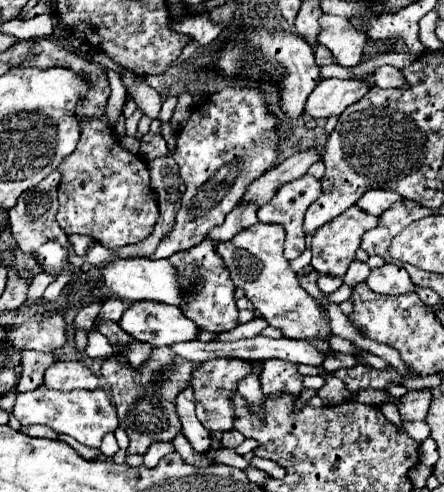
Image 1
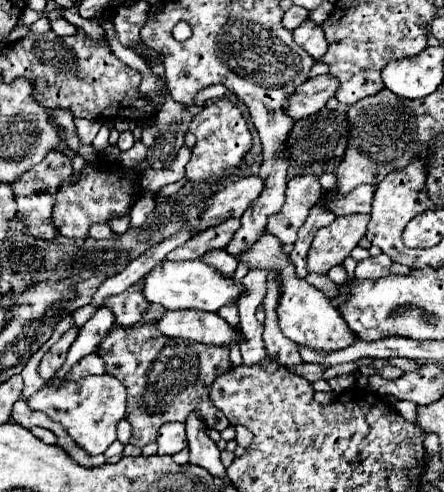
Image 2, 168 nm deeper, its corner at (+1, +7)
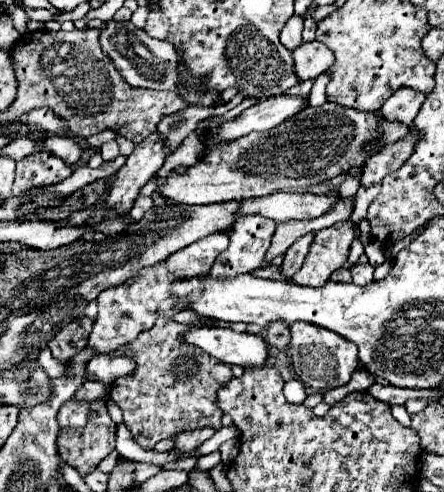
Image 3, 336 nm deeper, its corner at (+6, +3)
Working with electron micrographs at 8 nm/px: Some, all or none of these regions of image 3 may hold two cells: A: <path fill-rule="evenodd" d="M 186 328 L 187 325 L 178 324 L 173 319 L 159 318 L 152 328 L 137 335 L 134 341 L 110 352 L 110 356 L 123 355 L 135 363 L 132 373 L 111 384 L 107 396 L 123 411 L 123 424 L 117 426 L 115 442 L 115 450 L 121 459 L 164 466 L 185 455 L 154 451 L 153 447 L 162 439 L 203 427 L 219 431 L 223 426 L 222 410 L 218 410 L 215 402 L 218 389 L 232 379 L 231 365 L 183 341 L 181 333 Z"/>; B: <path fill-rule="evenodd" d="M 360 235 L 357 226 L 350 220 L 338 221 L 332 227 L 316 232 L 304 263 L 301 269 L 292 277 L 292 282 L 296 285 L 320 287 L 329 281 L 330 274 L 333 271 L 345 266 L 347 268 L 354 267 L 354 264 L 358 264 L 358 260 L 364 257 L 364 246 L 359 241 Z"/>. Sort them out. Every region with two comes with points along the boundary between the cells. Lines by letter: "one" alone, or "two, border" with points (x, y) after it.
A: two, border (123, 424), (138, 444), (144, 448), (152, 449)
B: two, border (357, 230), (349, 247), (345, 265)

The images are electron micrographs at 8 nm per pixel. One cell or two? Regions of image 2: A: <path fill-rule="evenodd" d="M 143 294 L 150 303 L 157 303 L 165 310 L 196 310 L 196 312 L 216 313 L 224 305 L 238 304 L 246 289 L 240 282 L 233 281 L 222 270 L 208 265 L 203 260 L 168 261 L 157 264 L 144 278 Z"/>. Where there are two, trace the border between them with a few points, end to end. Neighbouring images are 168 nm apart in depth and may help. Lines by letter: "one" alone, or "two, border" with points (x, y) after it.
A: one

